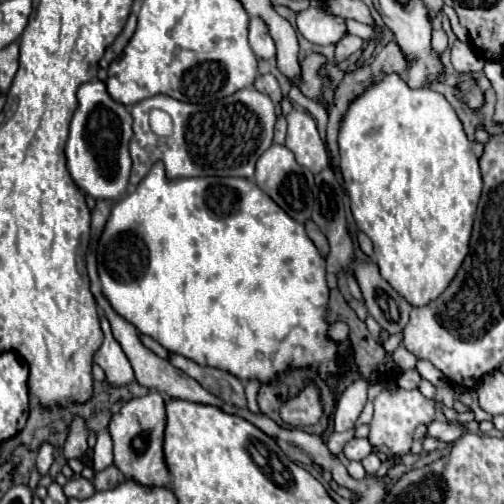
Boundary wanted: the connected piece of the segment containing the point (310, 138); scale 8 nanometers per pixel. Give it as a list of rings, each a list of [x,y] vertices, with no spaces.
[[[293,109],[287,115],[287,125],[289,129],[287,129],[285,147],[293,151],[295,159],[303,167],[309,167],[313,173],[323,171],[329,165],[329,159],[327,159],[327,151],[321,141],[321,135],[317,131],[315,119],[305,111]]]

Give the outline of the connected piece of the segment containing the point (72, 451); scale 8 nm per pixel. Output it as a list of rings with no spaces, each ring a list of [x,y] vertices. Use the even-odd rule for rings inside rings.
[[[75,419],[71,425],[71,433],[67,437],[67,443],[63,447],[63,457],[69,459],[81,459],[87,451],[87,429],[83,419]]]

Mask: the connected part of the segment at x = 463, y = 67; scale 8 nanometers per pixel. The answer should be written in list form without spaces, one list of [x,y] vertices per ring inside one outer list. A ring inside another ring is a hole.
[[[457,41],[451,49],[451,63],[457,73],[469,73],[469,71],[483,69],[483,57],[477,55],[471,43],[461,43],[461,41]]]

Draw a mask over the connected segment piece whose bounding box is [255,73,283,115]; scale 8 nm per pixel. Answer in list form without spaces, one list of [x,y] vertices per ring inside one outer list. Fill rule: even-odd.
[[[269,73],[267,75],[259,75],[255,79],[255,89],[261,91],[261,93],[265,93],[265,95],[269,95],[273,99],[273,103],[275,103],[277,115],[281,115],[281,99],[283,99],[283,95],[281,95],[277,79],[273,75],[269,75]]]

